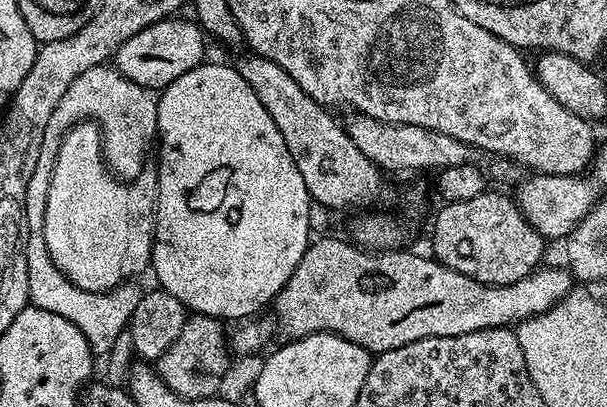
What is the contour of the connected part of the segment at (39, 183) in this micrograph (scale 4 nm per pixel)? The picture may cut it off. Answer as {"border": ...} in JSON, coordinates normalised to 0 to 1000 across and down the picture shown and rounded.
{"border":[[[163,162],[152,172],[138,172],[138,182],[132,182],[132,192],[125,192],[125,201],[119,201],[119,211],[112,211],[112,221],[105,221],[105,241],[99,241],[99,260],[92,260],[89,292],[79,317],[81,342],[77,342],[69,366],[69,386],[63,400],[63,420],[53,437],[53,447],[46,447],[46,477],[40,486],[40,506],[43,509],[40,587],[43,592],[43,631],[46,634],[48,744],[66,762],[86,762],[86,771],[99,771],[99,781],[112,781],[112,791],[119,791],[119,801],[125,801],[132,811],[132,821],[138,821],[138,830],[145,830],[145,850],[153,860],[157,877],[161,880],[178,872],[186,860],[188,843],[199,826],[203,833],[204,818],[214,803],[217,762],[224,762],[227,727],[221,722],[216,727],[188,727],[194,722],[163,722],[145,713],[132,713],[129,700],[120,698],[86,644],[82,612],[72,595],[72,575],[69,572],[69,538],[72,536],[72,506],[79,477],[79,447],[89,415],[89,391],[96,376],[96,346],[102,342],[105,327],[117,310],[142,297],[160,305],[168,324],[168,381],[173,383],[175,405],[180,408],[181,420],[196,442],[213,447],[229,440],[236,430],[234,410],[241,403],[241,381],[245,373],[249,381],[257,354],[260,332],[260,238],[262,229],[255,219],[232,216],[224,211],[224,201],[204,192],[204,182],[198,182],[193,165]]]}

